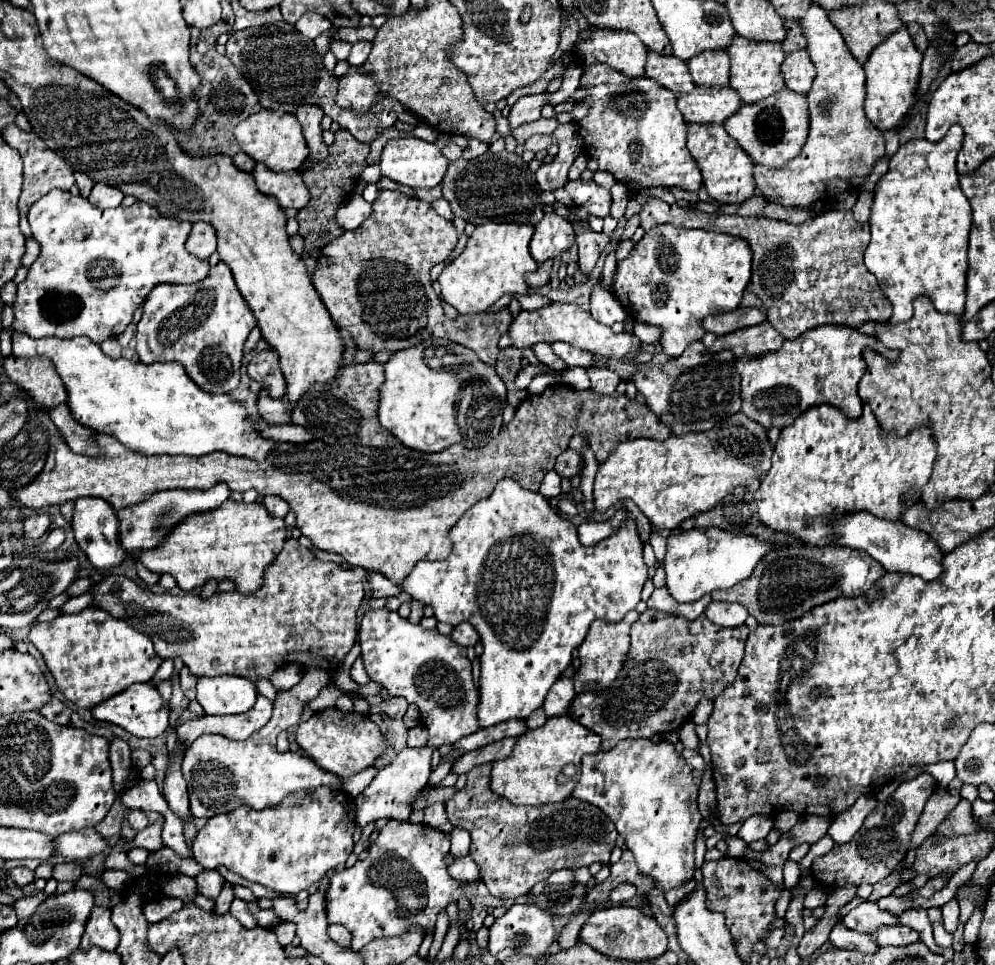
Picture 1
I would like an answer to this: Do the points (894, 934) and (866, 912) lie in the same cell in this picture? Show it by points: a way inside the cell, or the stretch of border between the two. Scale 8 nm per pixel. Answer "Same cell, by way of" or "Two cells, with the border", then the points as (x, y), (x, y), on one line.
Two cells, with the border (869, 934), (875, 931), (875, 929), (878, 929), (879, 927), (885, 925), (889, 926), (898, 924)

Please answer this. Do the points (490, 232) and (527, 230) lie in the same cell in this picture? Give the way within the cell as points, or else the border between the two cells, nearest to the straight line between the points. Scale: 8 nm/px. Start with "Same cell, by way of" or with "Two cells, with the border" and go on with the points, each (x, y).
Same cell, by way of (507, 245)

